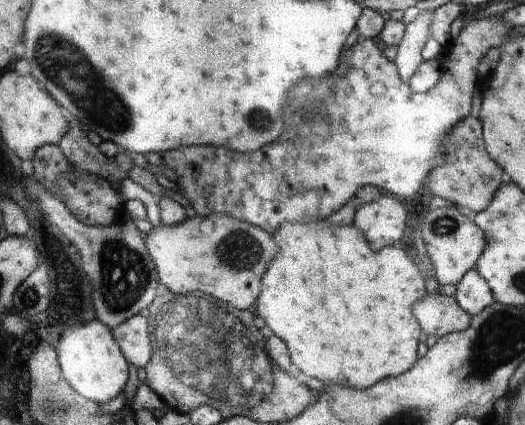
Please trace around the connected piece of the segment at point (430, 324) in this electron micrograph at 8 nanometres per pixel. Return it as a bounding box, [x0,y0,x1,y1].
[413,293,472,339]

